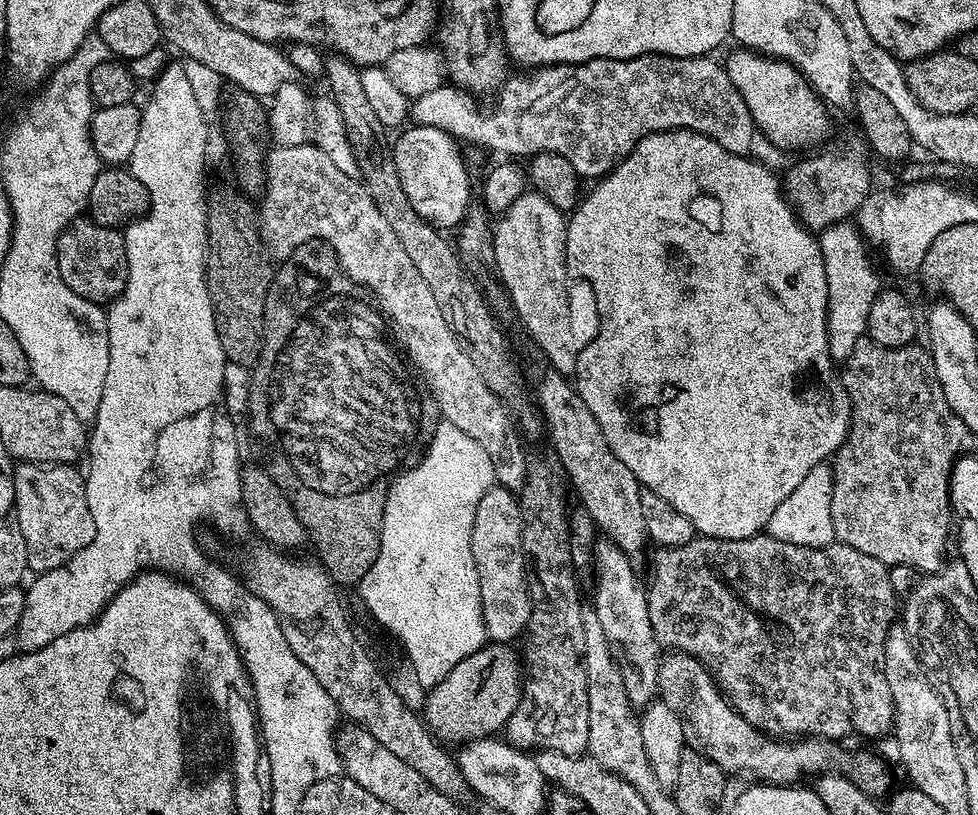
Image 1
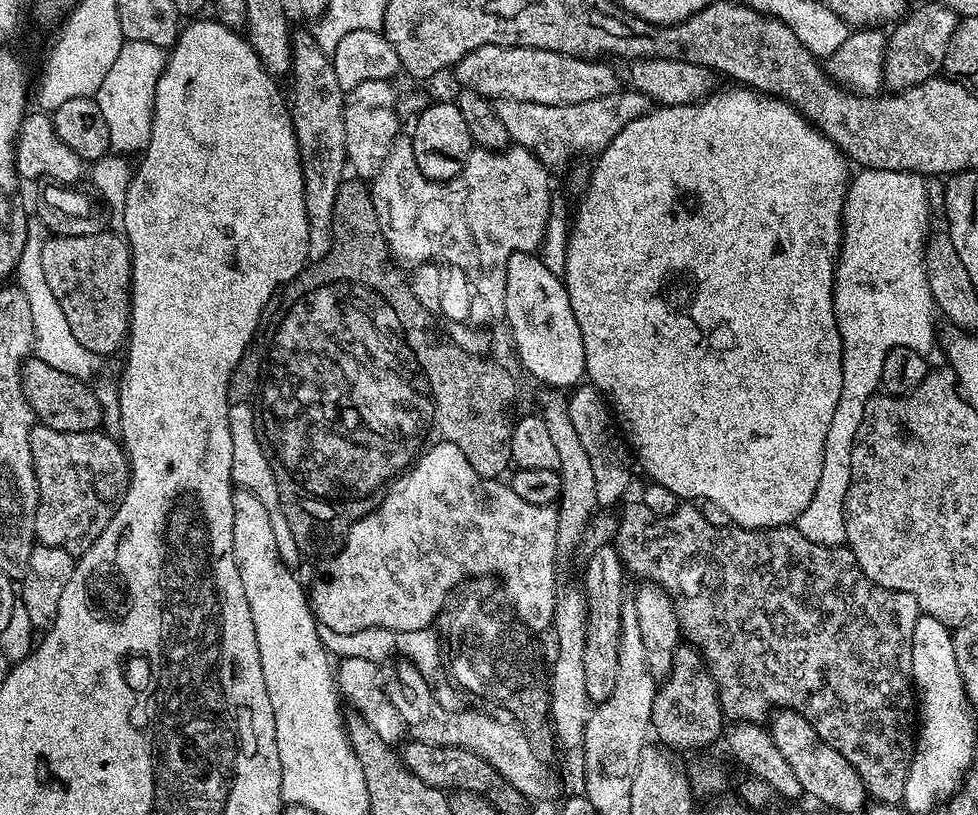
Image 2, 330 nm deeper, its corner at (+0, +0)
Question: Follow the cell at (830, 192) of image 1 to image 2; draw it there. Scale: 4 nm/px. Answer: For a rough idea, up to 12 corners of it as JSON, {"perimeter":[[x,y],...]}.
{"perimeter":[[924,4],[887,37],[884,88],[893,93],[941,75],[961,22]]}

